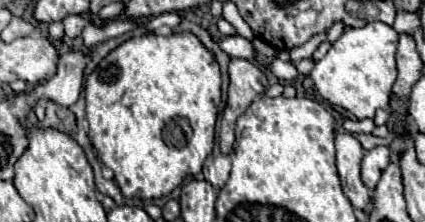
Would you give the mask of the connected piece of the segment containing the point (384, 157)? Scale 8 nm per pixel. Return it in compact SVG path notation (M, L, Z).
M374 147L374 149L366 151L364 161L362 161L362 181L370 191L380 181L380 175L388 167L388 163L390 163L390 149L388 147Z

